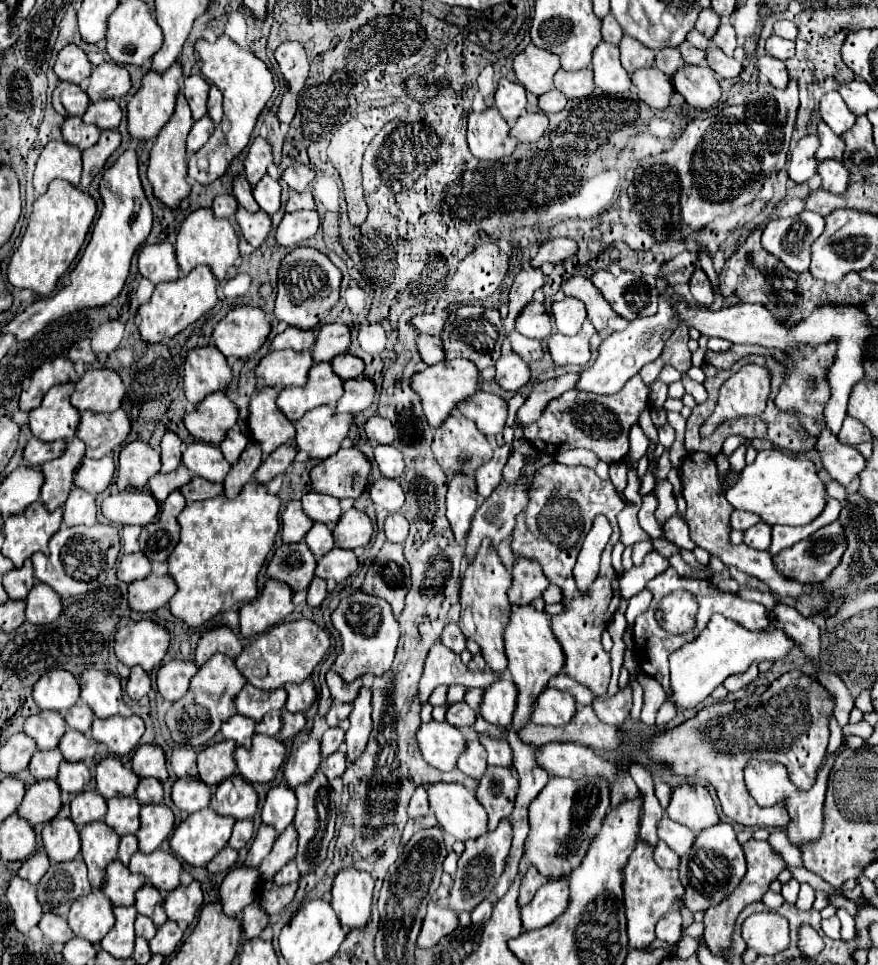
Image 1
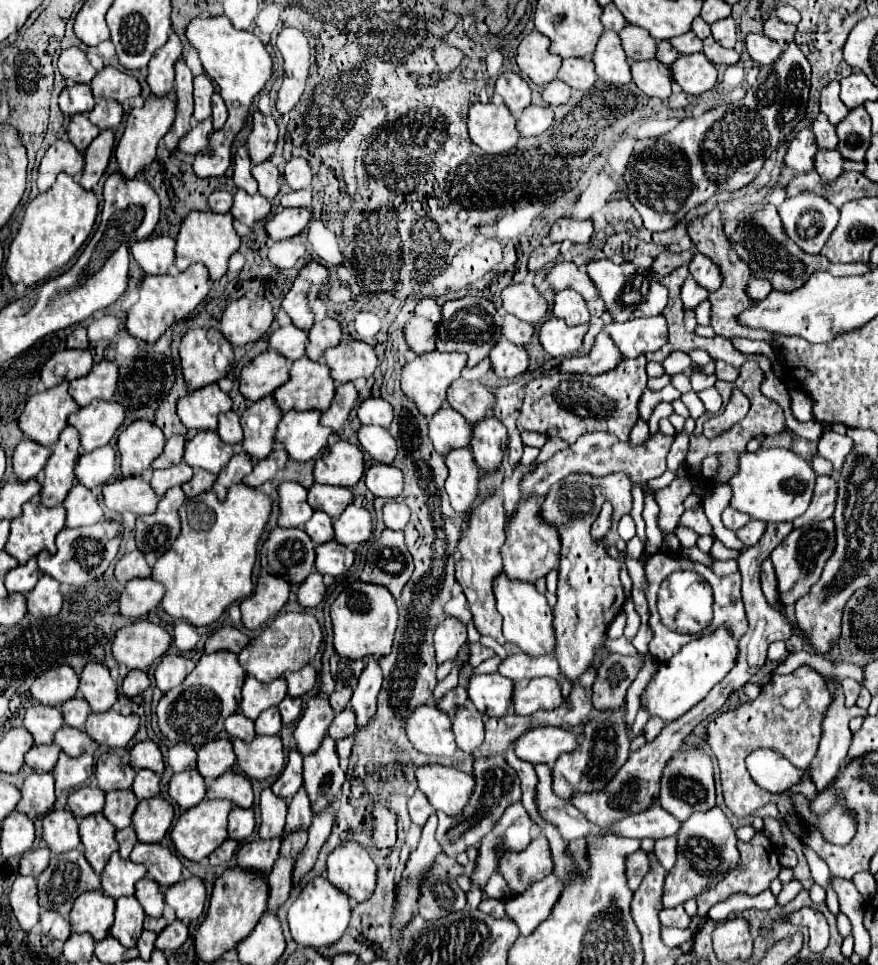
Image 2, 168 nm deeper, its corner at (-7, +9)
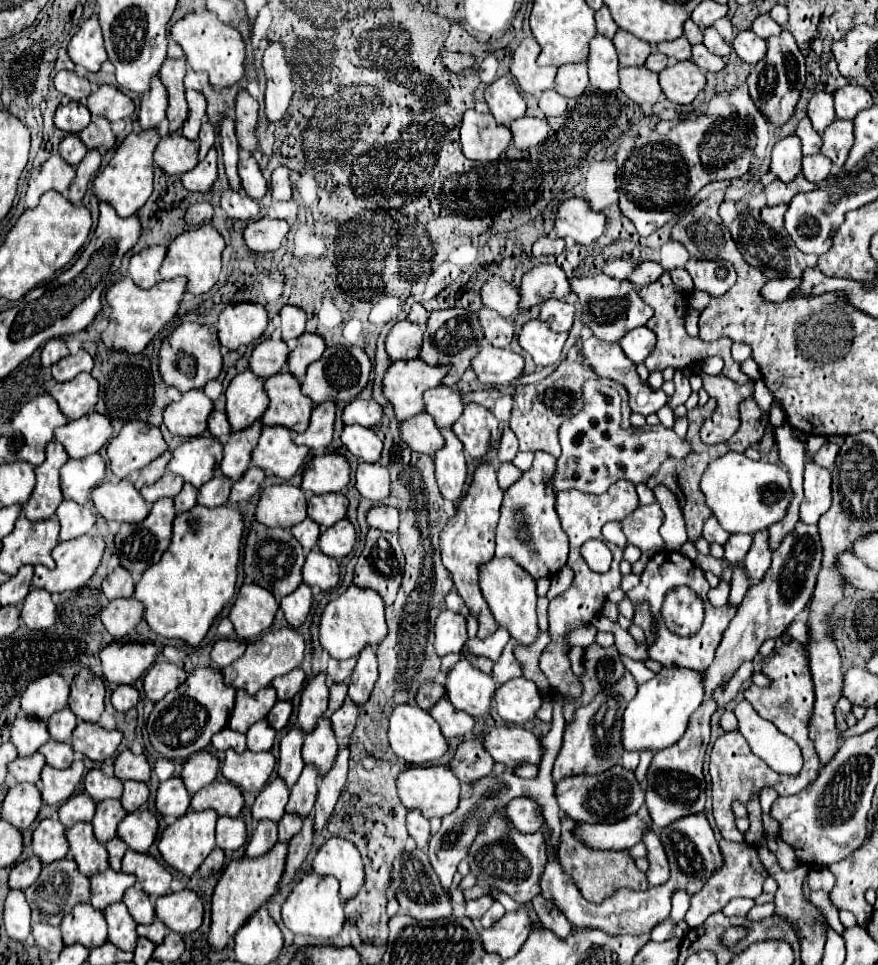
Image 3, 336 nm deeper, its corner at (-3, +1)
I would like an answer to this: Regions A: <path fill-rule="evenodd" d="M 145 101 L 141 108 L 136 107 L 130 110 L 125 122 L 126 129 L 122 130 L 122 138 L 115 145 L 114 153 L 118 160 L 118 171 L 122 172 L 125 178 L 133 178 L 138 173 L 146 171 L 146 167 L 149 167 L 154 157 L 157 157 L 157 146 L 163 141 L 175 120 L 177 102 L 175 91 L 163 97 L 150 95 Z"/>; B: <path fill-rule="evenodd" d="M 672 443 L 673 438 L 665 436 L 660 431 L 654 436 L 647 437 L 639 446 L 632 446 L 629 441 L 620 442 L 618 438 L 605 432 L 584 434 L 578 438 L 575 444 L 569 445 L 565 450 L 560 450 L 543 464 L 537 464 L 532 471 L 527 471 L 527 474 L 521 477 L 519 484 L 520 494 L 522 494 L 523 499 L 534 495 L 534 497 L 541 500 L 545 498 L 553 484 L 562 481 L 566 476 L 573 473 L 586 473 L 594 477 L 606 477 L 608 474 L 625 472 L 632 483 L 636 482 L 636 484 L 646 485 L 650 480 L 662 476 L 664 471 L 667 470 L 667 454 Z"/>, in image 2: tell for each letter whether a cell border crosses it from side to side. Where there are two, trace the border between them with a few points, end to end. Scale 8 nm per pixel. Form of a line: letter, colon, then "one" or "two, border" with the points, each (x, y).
A: one
B: one

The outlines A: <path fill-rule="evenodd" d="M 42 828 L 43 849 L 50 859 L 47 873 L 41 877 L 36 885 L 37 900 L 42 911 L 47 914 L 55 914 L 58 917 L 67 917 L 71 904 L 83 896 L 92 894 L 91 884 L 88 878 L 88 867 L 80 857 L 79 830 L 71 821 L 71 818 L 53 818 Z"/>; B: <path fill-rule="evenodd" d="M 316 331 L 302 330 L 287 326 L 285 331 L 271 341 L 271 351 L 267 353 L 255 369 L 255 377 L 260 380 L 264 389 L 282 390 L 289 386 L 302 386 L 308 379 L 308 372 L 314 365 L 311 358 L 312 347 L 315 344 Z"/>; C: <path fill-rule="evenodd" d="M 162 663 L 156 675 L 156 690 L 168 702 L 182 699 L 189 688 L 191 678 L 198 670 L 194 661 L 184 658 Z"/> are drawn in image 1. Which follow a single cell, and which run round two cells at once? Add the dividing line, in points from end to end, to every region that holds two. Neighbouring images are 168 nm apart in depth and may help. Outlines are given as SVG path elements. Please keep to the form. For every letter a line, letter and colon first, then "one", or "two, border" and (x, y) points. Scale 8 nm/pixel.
A: two, border (79, 856), (77, 855), (71, 860), (53, 860), (50, 862)
B: two, border (271, 350), (292, 349), (310, 352)
C: one

